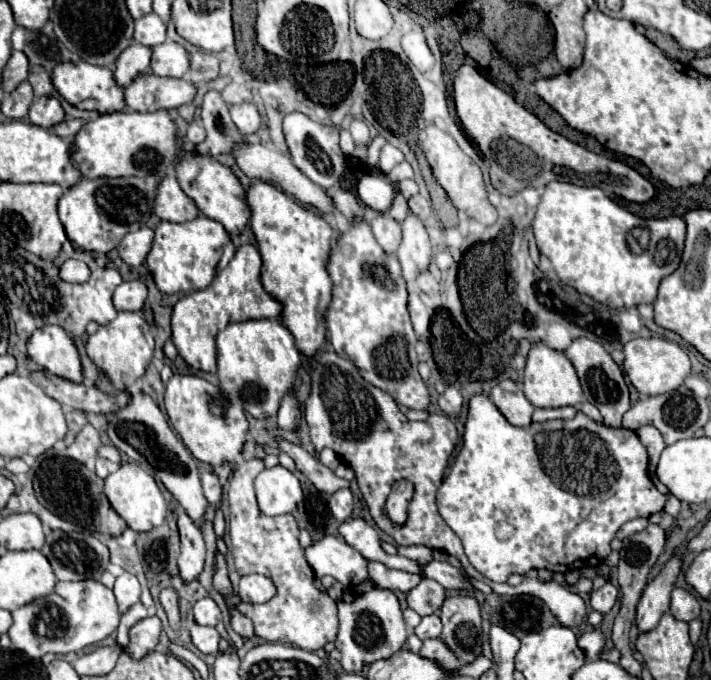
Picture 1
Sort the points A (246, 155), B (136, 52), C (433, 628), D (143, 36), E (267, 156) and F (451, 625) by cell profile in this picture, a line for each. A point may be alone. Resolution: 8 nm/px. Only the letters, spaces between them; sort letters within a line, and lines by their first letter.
A E
B
C
D
F

